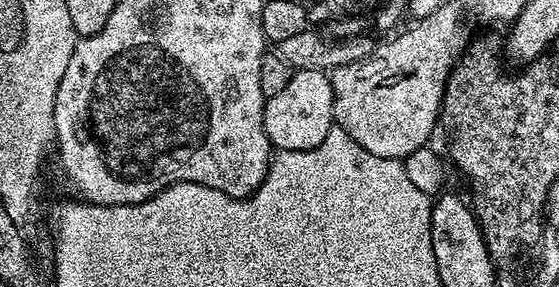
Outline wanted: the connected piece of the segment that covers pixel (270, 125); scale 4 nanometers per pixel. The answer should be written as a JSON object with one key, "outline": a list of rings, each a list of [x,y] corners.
{"outline":[[[296,69],[287,87],[266,99],[263,126],[270,145],[278,151],[309,150],[319,146],[335,126],[330,73],[325,70]]]}

